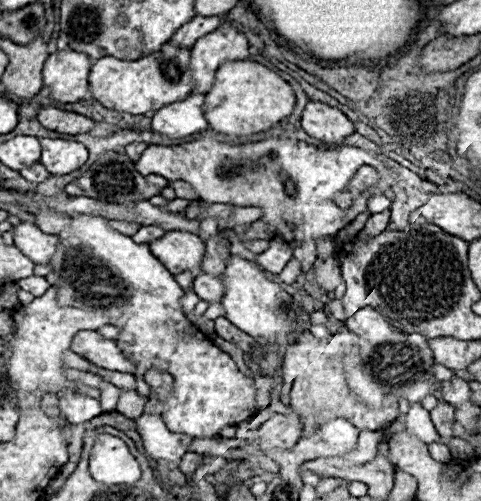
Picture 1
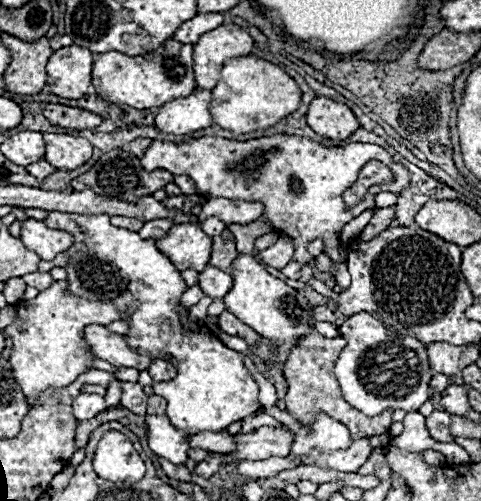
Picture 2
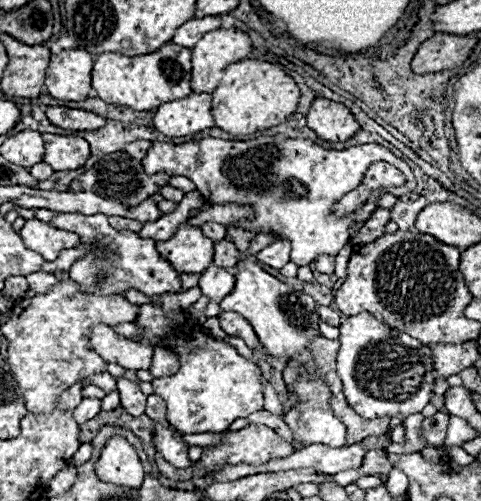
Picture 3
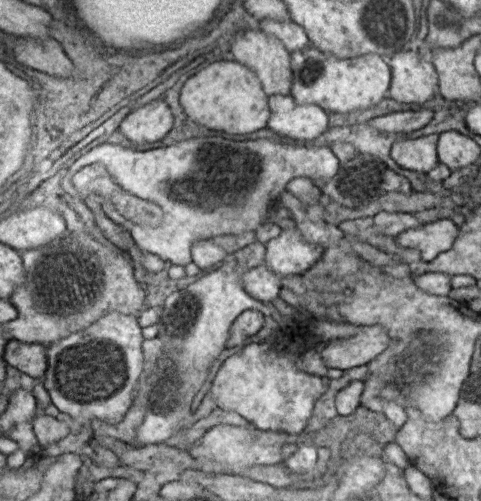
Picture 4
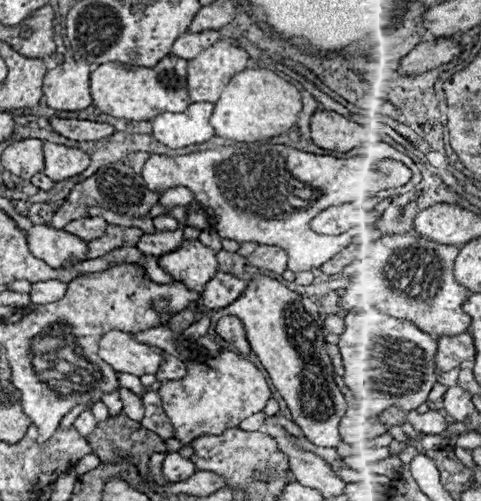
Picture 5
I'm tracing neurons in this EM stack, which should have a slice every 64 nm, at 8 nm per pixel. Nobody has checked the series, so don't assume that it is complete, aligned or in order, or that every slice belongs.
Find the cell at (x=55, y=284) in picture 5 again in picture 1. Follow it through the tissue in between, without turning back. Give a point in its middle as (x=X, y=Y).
(x=37, y=285)

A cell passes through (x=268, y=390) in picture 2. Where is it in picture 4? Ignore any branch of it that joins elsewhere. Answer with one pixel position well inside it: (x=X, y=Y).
(x=205, y=408)

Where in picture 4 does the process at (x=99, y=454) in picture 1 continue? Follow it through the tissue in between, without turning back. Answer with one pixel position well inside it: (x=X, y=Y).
(x=363, y=471)

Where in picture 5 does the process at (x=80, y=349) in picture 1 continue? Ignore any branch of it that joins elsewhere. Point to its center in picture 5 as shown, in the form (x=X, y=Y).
(x=119, y=349)

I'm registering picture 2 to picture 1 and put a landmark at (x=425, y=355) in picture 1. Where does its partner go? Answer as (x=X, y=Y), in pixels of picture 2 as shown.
(x=420, y=360)

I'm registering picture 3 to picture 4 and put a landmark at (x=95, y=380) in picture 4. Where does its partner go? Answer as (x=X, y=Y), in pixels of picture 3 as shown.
(x=385, y=380)

